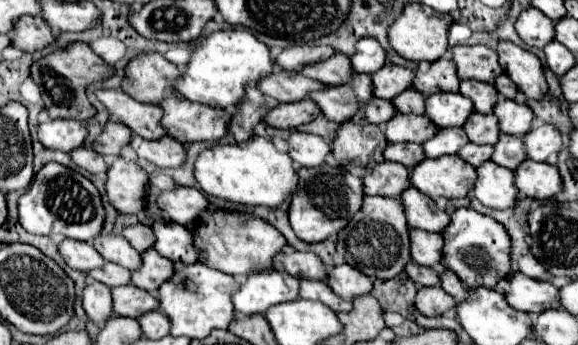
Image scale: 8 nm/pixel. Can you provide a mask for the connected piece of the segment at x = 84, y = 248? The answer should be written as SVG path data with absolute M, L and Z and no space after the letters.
M64 239L58 245L58 249L60 249L62 257L66 259L68 267L72 267L76 271L82 271L82 273L88 273L94 267L102 267L106 263L104 257L94 249L94 245L92 243L86 243L86 241Z

